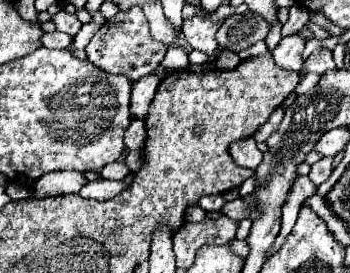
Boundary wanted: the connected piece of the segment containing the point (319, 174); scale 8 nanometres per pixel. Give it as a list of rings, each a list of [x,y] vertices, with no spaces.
[[[322,158],[316,164],[312,164],[308,176],[314,184],[322,184],[330,178],[330,174],[332,174],[332,158]]]

